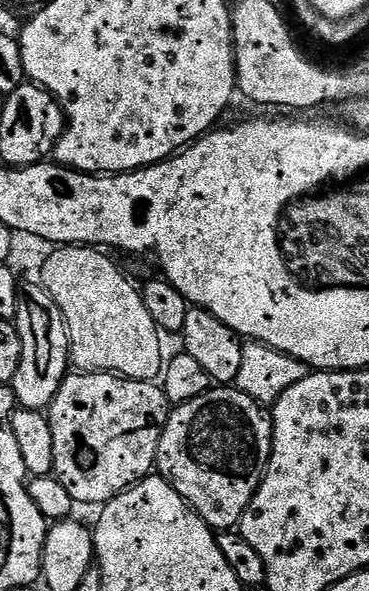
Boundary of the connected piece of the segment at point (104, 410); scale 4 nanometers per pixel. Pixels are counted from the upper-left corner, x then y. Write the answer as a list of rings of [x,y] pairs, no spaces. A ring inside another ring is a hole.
[[[81,371],[76,375],[80,376],[75,376],[75,374],[65,376],[58,394],[46,409],[46,415],[50,422],[50,434],[54,434],[54,475],[57,480],[62,482],[62,486],[66,486],[66,490],[70,490],[70,498],[77,505],[96,504],[95,506],[103,506],[109,504],[114,497],[122,494],[127,488],[134,487],[137,482],[144,479],[155,469],[158,442],[162,438],[162,430],[166,426],[170,415],[170,405],[163,387],[151,380],[129,380],[126,376],[117,376],[110,372]]]

